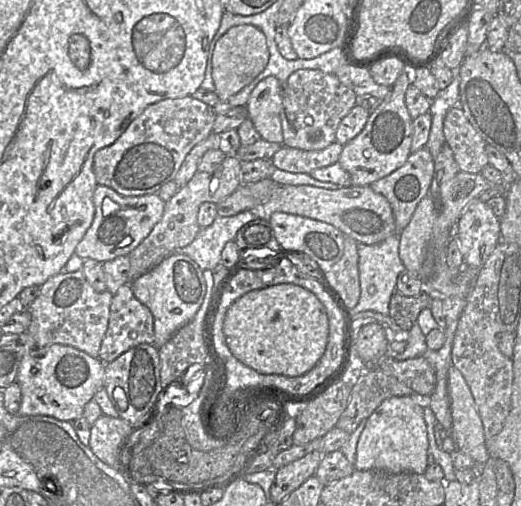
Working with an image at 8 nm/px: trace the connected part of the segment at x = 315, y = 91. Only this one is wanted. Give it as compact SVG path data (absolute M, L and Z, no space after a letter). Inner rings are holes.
M300 69L283 83L281 107L282 145L304 151L319 151L336 141L341 120L357 105L359 97L334 74L319 70Z

